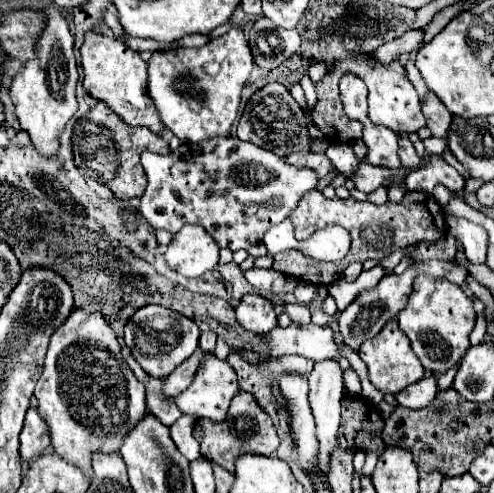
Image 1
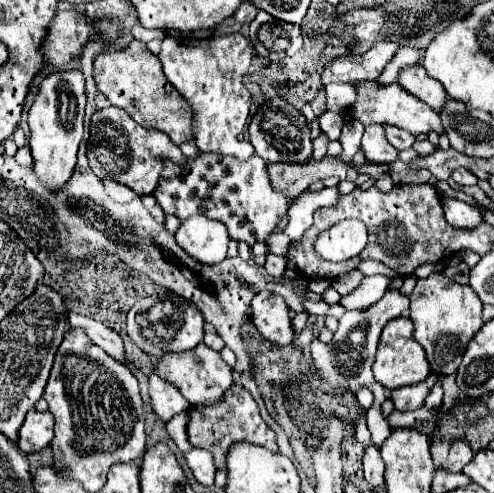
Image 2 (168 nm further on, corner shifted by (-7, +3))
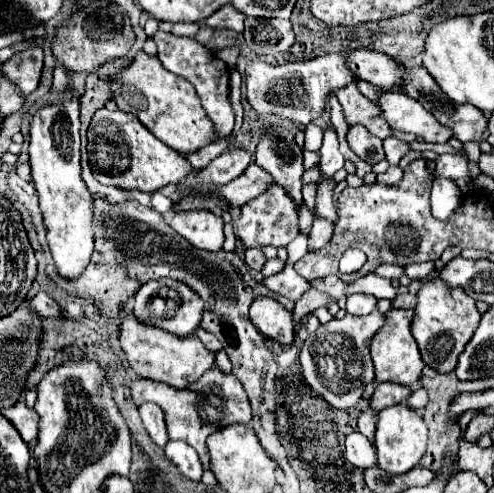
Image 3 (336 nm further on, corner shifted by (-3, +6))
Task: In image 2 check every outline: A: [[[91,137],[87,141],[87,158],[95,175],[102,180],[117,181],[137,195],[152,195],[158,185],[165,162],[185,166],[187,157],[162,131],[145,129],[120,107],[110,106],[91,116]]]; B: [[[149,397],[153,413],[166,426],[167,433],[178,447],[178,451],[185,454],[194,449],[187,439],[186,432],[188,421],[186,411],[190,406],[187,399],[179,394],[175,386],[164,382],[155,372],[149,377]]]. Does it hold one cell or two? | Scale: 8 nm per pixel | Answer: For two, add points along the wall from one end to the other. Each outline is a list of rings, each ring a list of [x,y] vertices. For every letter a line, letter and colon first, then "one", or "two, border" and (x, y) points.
A: one
B: two, border (185, 412), (177, 413), (165, 425)

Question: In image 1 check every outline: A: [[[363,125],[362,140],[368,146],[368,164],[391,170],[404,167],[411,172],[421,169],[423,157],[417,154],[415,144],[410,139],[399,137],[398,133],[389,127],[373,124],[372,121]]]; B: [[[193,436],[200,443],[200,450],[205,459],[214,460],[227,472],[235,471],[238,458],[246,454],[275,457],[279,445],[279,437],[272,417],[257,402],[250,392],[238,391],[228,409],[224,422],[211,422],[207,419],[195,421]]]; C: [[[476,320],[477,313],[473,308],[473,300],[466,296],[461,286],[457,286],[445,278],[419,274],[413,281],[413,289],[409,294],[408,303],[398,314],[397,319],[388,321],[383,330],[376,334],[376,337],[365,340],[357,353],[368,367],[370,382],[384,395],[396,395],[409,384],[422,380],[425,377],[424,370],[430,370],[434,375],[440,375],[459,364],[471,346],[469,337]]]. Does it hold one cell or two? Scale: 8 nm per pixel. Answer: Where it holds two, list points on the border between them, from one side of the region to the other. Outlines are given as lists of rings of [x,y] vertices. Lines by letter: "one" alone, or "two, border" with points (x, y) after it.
A: two, border (399, 137), (397, 153), (401, 166)
B: one
C: two, border (397, 319), (399, 329), (407, 338), (412, 352), (425, 369)

